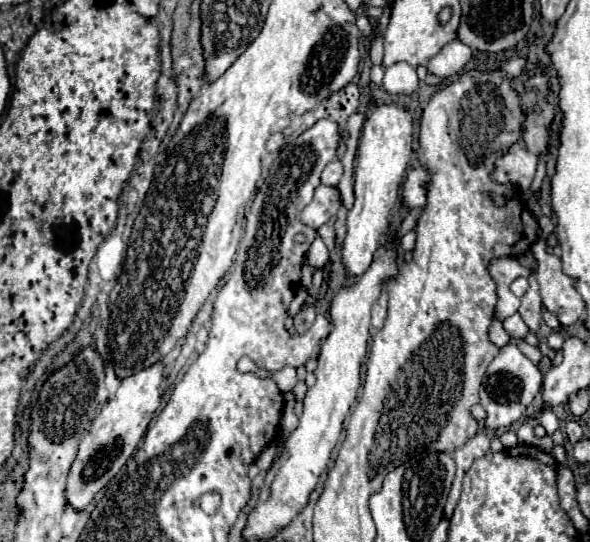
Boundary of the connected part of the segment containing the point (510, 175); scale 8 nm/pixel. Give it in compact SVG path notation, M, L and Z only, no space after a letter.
M515 143L505 155L497 159L493 179L499 183L511 183L521 191L527 191L535 177L535 167L537 157L529 153L523 145Z

